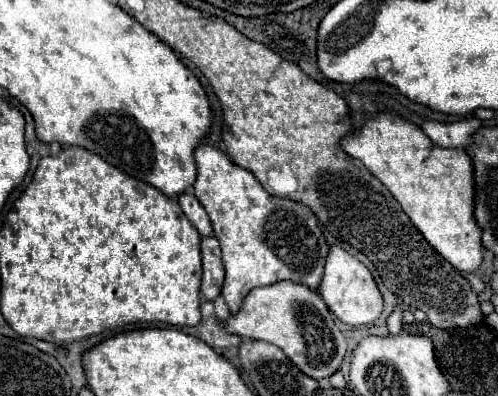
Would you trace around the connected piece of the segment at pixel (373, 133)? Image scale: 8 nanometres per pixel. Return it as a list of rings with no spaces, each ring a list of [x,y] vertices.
[[[383,112],[365,116],[365,124],[341,138],[341,148],[361,160],[365,168],[379,178],[399,200],[403,212],[419,228],[423,238],[461,272],[475,272],[481,264],[481,228],[473,218],[473,170],[471,158],[463,148],[441,148],[433,144],[417,124]]]

